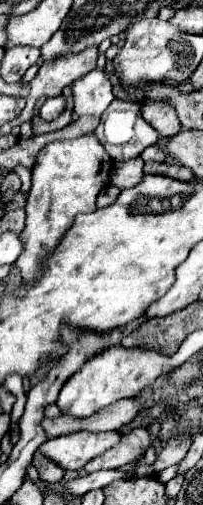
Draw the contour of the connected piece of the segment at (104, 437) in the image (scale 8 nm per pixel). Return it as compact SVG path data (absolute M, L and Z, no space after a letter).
M75 432L45 440L39 454L53 460L63 470L81 470L91 458L119 442L119 432Z

